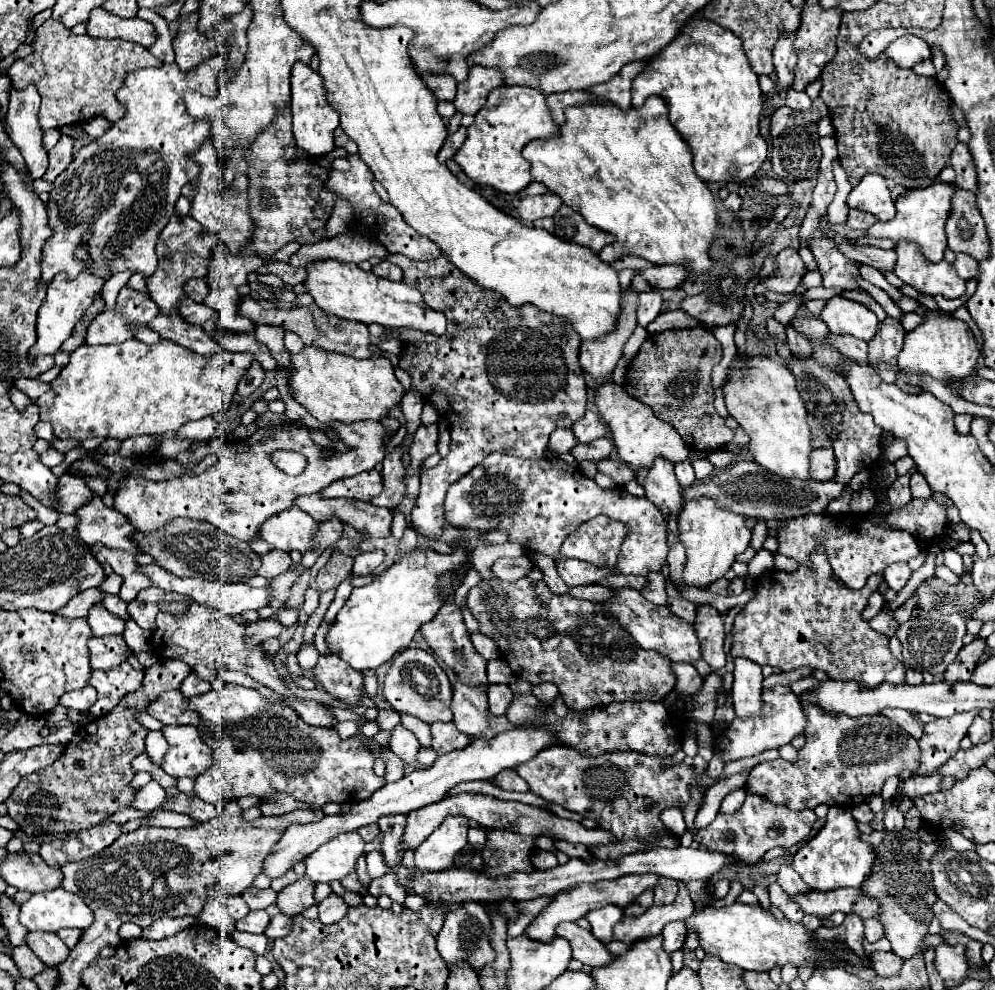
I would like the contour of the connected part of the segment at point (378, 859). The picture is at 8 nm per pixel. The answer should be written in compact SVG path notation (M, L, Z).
M369 851L367 853L367 873L371 879L379 879L387 875L387 863L383 861L383 853Z

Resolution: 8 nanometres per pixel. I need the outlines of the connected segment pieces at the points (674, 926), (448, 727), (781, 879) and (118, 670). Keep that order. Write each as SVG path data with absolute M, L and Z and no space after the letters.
M673 921L673 923L667 923L665 929L661 931L663 935L663 947L667 953L673 953L677 949L683 947L685 943L685 937L687 937L687 927L683 925L683 921Z
M433 723L431 725L431 747L437 755L449 753L451 749L463 749L469 745L465 733L461 733L453 723Z
M783 865L779 875L777 875L777 883L783 887L785 893L795 895L795 893L809 893L811 889L807 889L807 885L803 883L803 879L795 873L795 869L791 865Z
M123 661L123 665L117 665L115 669L97 671L91 669L91 681L89 685L97 689L97 701L91 707L91 713L95 717L101 717L109 713L127 693L137 691L141 687L143 673L135 671L129 661Z

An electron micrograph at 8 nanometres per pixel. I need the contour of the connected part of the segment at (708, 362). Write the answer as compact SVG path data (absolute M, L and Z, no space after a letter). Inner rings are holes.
M673 329L653 333L631 359L623 381L625 391L649 405L661 421L667 421L693 451L717 451L733 439L733 431L713 407L711 369L721 361L721 343L705 329Z

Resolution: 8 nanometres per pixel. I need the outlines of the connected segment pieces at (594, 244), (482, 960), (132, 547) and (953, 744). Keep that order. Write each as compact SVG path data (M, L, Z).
M563 205L563 209L559 209L553 219L555 219L555 235L559 239L589 247L595 253L599 253L605 245L615 241L615 237L611 237L611 233L587 225L585 219L567 205Z
M463 901L459 909L453 909L451 913L445 913L443 929L437 935L437 949L445 963L453 965L459 961L467 961L473 965L473 969L481 969L483 965L491 963L495 959L495 951L489 945L489 931L491 931L491 919L481 907L481 903L475 901Z
M93 495L87 505L79 507L75 515L79 517L75 531L83 543L103 543L107 547L141 553L139 547L131 541L135 527L129 523L129 519L117 513L117 509L105 507L97 495Z
M979 711L957 713L949 719L935 719L933 723L927 723L923 737L919 739L921 761L915 775L935 773L935 769L945 765L959 751L959 743L977 713Z

